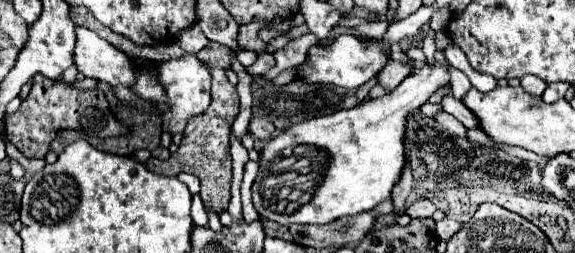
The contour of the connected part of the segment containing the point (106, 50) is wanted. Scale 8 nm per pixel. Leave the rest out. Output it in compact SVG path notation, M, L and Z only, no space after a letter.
M76 27L76 47L74 47L74 65L78 69L78 73L82 73L84 77L92 77L96 81L106 81L116 97L122 101L122 103L128 103L128 105L136 105L136 107L144 107L144 109L152 109L146 101L138 99L134 93L132 93L132 85L136 81L136 73L138 73L138 67L134 63L132 57L124 55L122 51L118 51L116 47L112 47L106 39L98 37L94 31L86 29L86 27Z

